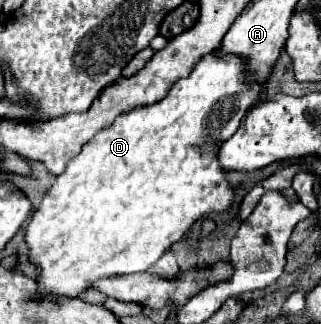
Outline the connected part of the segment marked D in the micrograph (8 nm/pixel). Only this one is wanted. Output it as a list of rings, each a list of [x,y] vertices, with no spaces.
[[[219,50],[211,52],[209,56],[203,56],[195,66],[193,72],[187,78],[175,80],[173,86],[169,88],[169,92],[165,94],[165,98],[161,98],[155,104],[149,106],[137,106],[131,108],[129,112],[123,112],[121,116],[117,116],[117,120],[109,126],[103,128],[101,132],[97,132],[85,146],[83,150],[69,162],[67,170],[63,174],[57,176],[55,184],[49,188],[49,192],[45,194],[41,206],[37,208],[37,212],[33,214],[29,226],[27,226],[27,246],[29,246],[29,260],[35,262],[39,266],[39,294],[41,296],[79,296],[83,290],[87,290],[91,286],[91,282],[105,278],[105,276],[115,276],[115,274],[135,274],[135,272],[145,272],[151,264],[155,264],[161,254],[173,244],[177,242],[195,220],[201,220],[213,212],[223,212],[231,206],[233,202],[233,190],[227,184],[225,172],[217,162],[217,150],[219,146],[231,138],[235,134],[235,130],[239,128],[243,116],[247,114],[247,110],[259,102],[261,98],[265,98],[265,84],[257,82],[257,78],[253,76],[249,62],[243,60],[243,56],[233,56],[233,54],[219,54]]]

